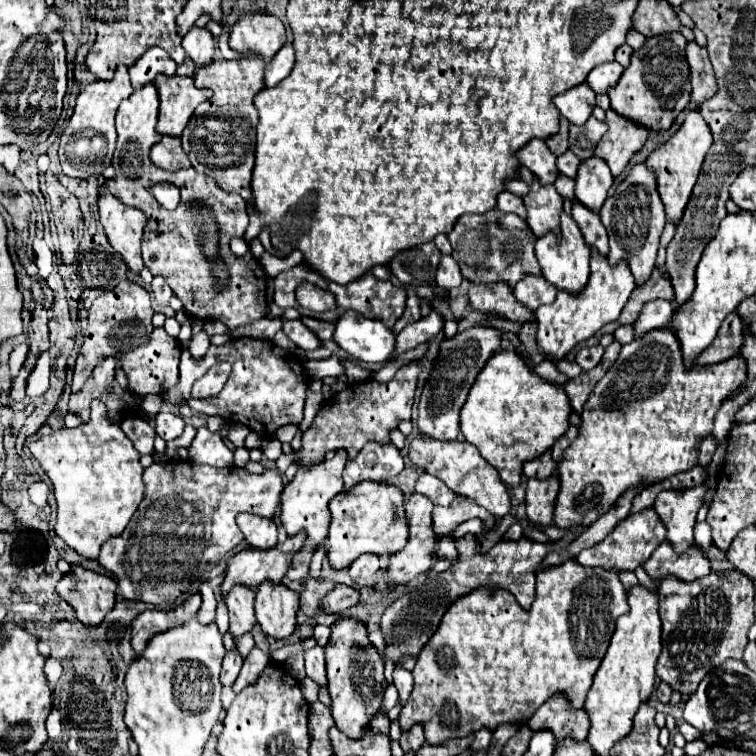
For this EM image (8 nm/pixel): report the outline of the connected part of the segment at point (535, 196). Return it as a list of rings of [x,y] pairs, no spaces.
[[[532,179],[530,193],[524,195],[522,201],[528,211],[526,223],[536,237],[542,237],[546,231],[554,231],[558,235],[562,197],[552,185],[540,185],[538,179]]]

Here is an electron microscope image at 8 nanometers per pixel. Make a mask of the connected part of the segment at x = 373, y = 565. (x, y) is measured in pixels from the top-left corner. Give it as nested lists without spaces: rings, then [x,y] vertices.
[[[376,553],[360,555],[360,557],[348,567],[352,579],[368,579],[368,577],[372,577],[378,569],[380,569],[380,559],[378,559]]]

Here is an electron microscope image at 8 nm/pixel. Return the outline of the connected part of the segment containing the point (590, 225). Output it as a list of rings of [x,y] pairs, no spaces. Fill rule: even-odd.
[[[572,199],[572,217],[584,233],[584,239],[590,247],[596,247],[602,255],[608,255],[608,235],[606,227],[600,221],[600,215],[590,211],[578,199]]]

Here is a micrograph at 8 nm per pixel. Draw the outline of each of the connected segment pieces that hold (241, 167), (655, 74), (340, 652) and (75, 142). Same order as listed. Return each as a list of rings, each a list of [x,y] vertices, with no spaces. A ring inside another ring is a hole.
[[[250,57],[236,61],[212,61],[196,69],[194,83],[198,87],[212,89],[214,95],[194,111],[186,131],[180,137],[192,167],[198,173],[212,177],[220,189],[234,191],[242,199],[252,199],[250,181],[254,169],[258,127],[258,109],[254,107],[254,97],[262,89],[264,65],[264,59]]]
[[[682,33],[648,37],[646,43],[632,53],[630,65],[624,69],[618,83],[610,87],[610,107],[648,129],[668,129],[672,121],[678,117],[678,113],[690,103],[690,69],[686,63],[684,47],[686,39]],[[670,101],[674,103],[672,107],[668,107]]]
[[[338,617],[330,625],[330,639],[324,647],[326,655],[326,669],[328,669],[328,691],[332,697],[332,717],[336,727],[352,737],[358,739],[362,729],[370,723],[374,713],[380,709],[386,679],[384,679],[384,659],[378,649],[368,641],[368,627],[364,621],[354,617]]]
[[[118,65],[118,71],[114,73],[114,79],[110,81],[94,81],[88,83],[80,95],[76,97],[74,113],[70,117],[70,125],[64,129],[60,139],[60,165],[64,175],[70,177],[90,177],[100,173],[100,169],[108,167],[112,161],[114,145],[116,145],[116,129],[114,129],[114,117],[116,109],[122,99],[126,99],[132,93],[132,85],[128,79],[126,65]]]

